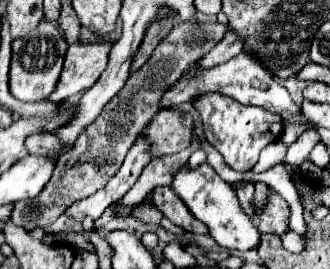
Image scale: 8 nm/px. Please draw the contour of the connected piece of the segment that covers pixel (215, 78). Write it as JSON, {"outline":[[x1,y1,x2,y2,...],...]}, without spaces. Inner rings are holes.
{"outline":[[239,53,237,57,229,59,227,63,221,63,213,69,195,69,191,67,185,75,181,77,203,77,203,79,195,79,195,81,183,81,183,83,175,83,173,87,169,87,165,91,165,95,161,97,161,109,165,107,173,107,173,105,179,105,179,103,193,103,197,97,201,95,207,95,207,93,221,93,221,95,227,95,235,101,239,101,241,105,255,105,255,107,263,107,271,113,277,113,283,117,283,121,287,121,291,115,303,115,301,107,293,103,293,99,289,97,287,89,281,87,279,83,275,83,273,75,259,63,255,61,253,57,249,57,247,53]]}

